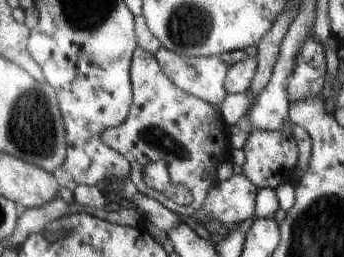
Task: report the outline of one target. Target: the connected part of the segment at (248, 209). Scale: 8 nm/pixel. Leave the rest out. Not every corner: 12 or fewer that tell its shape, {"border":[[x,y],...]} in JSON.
{"border":[[244,174],[217,181],[195,217],[231,232],[255,216],[258,188]]}

